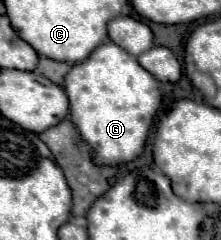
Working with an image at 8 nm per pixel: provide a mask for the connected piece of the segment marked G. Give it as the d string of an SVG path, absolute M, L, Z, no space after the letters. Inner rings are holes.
M108 41L92 51L86 61L76 63L70 69L64 89L68 95L72 121L80 129L82 139L92 147L96 163L118 165L142 155L162 97L156 77L150 75L134 55Z

